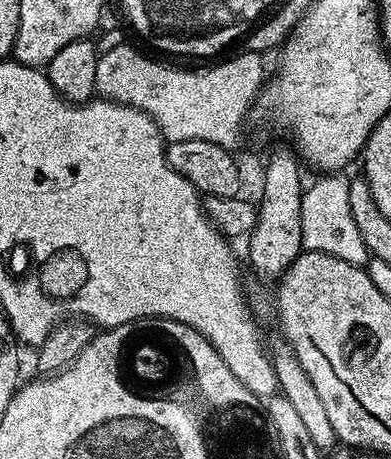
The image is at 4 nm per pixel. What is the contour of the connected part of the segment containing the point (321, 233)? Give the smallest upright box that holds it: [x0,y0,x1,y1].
[300,174,368,265]

